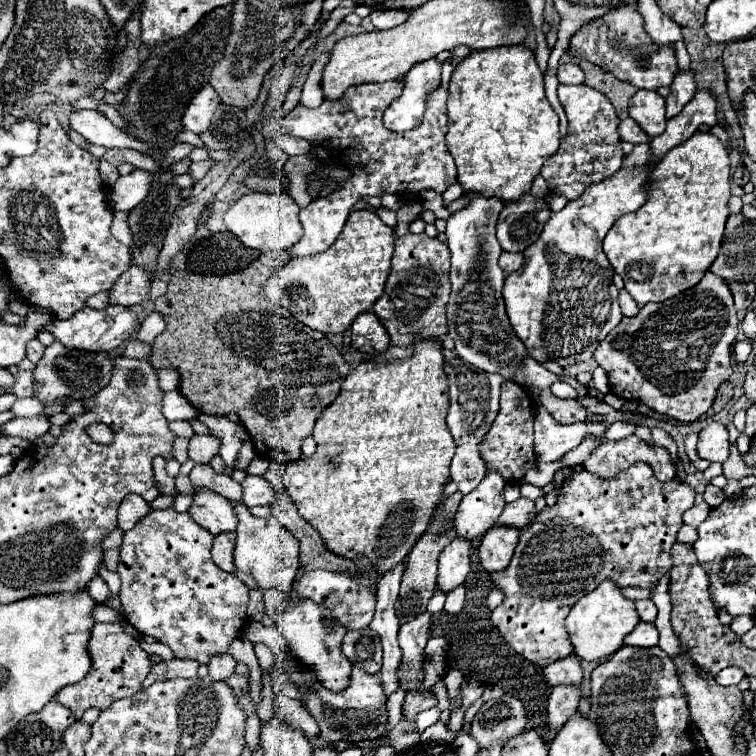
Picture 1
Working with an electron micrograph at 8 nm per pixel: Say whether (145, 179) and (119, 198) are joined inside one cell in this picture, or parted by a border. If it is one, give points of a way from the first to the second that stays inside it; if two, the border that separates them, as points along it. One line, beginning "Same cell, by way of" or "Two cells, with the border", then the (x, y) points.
Same cell, by way of (134, 193)

